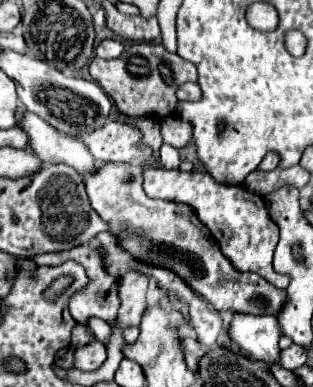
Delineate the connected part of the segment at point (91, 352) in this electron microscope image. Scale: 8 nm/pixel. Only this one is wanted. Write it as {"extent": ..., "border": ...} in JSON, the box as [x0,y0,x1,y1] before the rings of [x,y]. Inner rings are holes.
{"extent":[75,342,107,371],"border":[[[91,342],[75,350],[75,368],[81,371],[93,371],[99,368],[107,358],[107,348],[101,342]]]}

